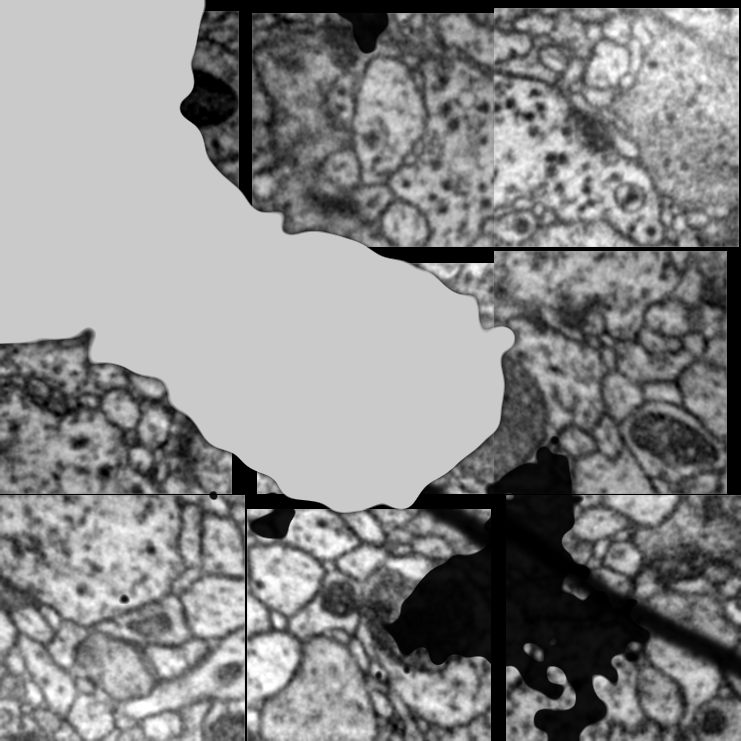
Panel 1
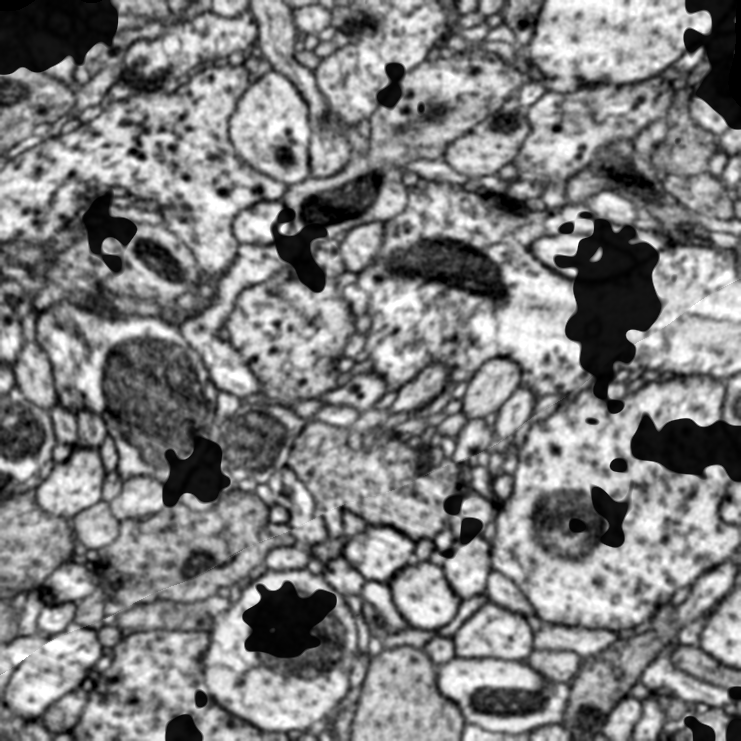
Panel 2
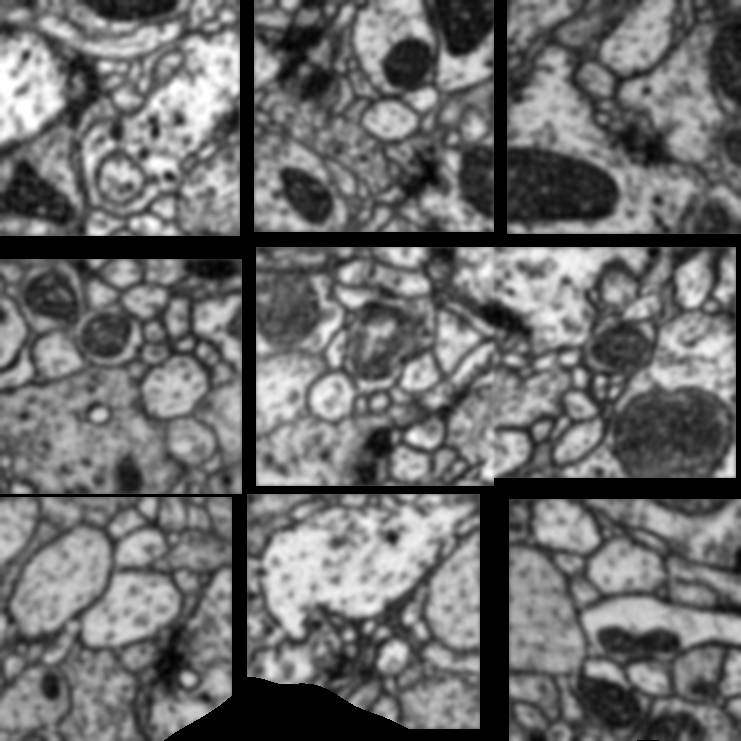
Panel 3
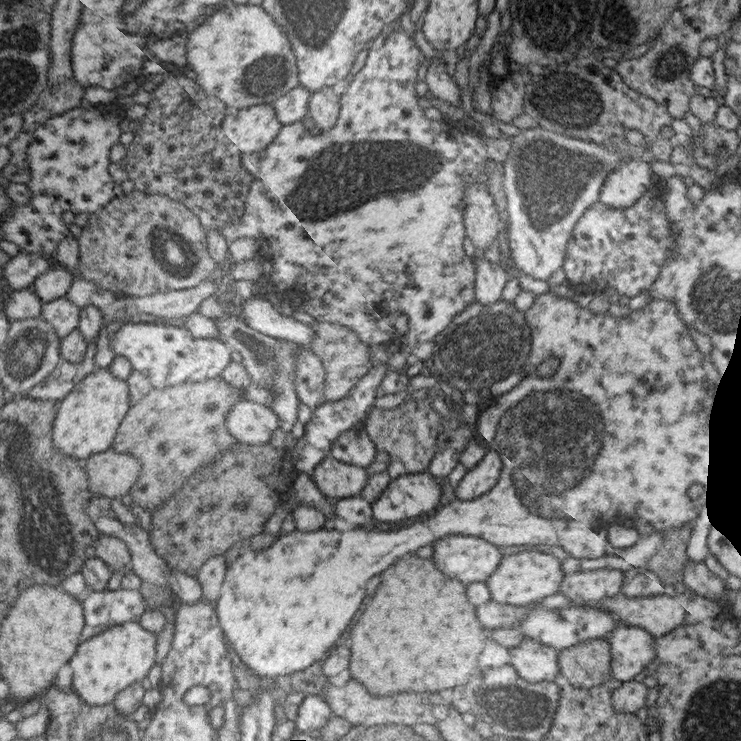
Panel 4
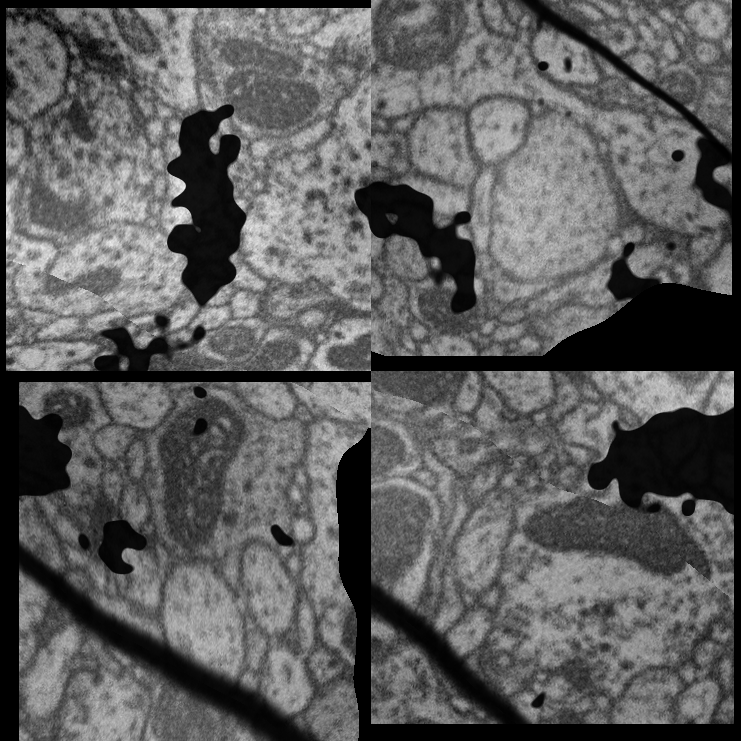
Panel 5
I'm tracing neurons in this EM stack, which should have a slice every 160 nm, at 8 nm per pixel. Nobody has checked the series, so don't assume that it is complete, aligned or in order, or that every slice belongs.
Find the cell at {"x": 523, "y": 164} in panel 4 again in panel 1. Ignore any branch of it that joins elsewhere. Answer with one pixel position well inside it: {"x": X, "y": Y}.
{"x": 115, "y": 403}

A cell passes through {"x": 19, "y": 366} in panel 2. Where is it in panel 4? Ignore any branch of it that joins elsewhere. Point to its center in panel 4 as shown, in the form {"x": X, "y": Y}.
{"x": 66, "y": 317}

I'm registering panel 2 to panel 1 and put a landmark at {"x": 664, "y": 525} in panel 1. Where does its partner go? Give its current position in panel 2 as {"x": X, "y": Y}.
{"x": 32, "y": 529}

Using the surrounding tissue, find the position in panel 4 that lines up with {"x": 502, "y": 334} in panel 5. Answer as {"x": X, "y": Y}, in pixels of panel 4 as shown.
{"x": 472, "y": 735}

